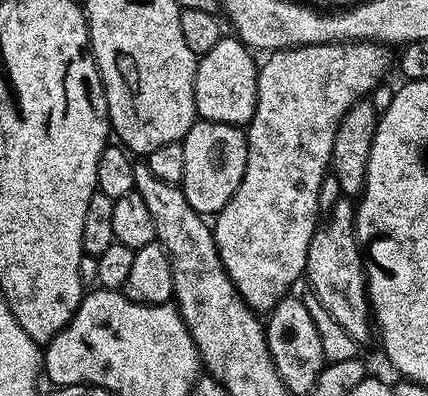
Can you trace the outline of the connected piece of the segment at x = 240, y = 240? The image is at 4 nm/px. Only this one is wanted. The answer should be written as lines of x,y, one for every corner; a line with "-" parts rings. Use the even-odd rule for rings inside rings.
327,42
326,44
314,44
313,46
294,46
290,50
277,50
269,53
268,58
259,67
256,79
258,80
258,92
256,93
256,111
252,121
247,123
248,135
248,159
246,160
246,172
242,184
230,196
220,213
214,218
214,233
218,256
230,276
230,280
236,286
237,292
244,298
251,310
257,312
270,312
289,293
288,290
296,281
305,277
304,269
308,259
310,240
314,236
318,219
322,211
319,206
319,188
322,187
323,178
330,173
332,165
332,149
334,148
334,136
338,132
338,124
342,116
346,116
348,109
355,103
367,99
376,86
385,81
384,73
388,70
388,50
384,44
374,42

